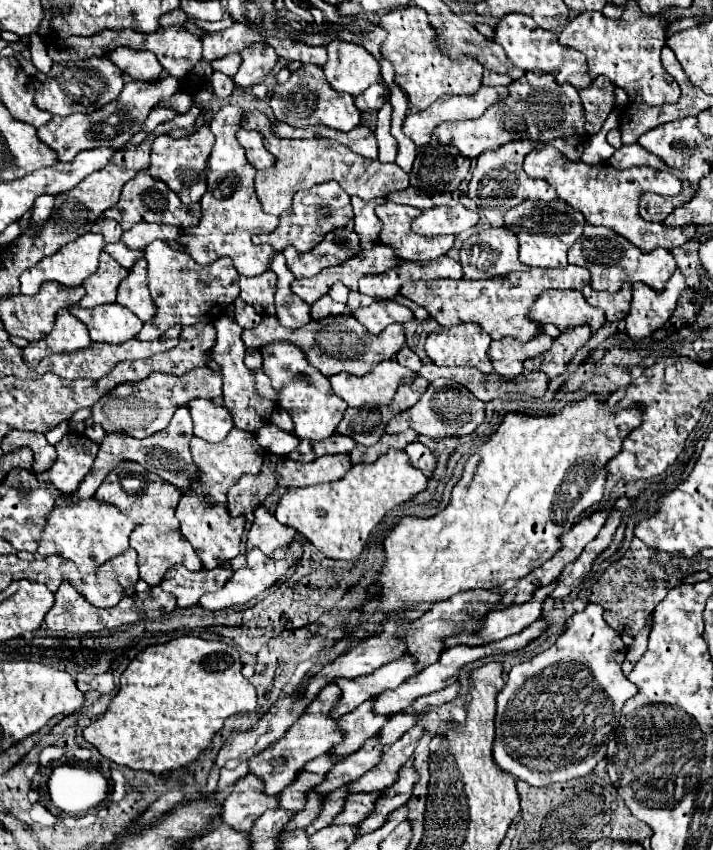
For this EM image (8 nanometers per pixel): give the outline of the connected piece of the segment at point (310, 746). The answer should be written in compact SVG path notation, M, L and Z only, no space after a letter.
M327 685L321 691L321 695L311 703L311 707L307 709L307 713L301 715L293 723L293 727L283 735L281 741L277 741L273 747L269 747L267 751L263 751L255 759L251 759L249 767L251 767L251 771L257 777L263 779L267 795L279 795L285 787L289 787L291 783L297 781L297 777L303 771L303 767L305 767L307 761L311 761L311 759L315 759L319 755L329 753L333 747L337 747L343 741L343 731L337 725L337 721L331 717L331 711L339 703L339 695L341 695L341 691L339 691L337 685Z

